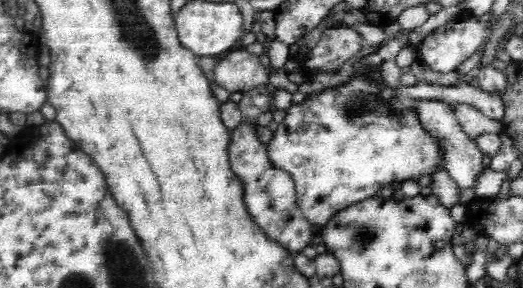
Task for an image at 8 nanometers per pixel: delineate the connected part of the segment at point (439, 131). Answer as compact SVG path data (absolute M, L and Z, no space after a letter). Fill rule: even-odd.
M416 99L414 108L416 108L420 126L439 145L438 152L442 155L442 165L450 174L450 177L457 183L459 189L473 188L478 173L482 173L488 166L488 157L484 157L482 152L475 147L473 141L469 139L468 135L464 133L456 116L454 116L451 104L443 101L419 101L419 99Z

